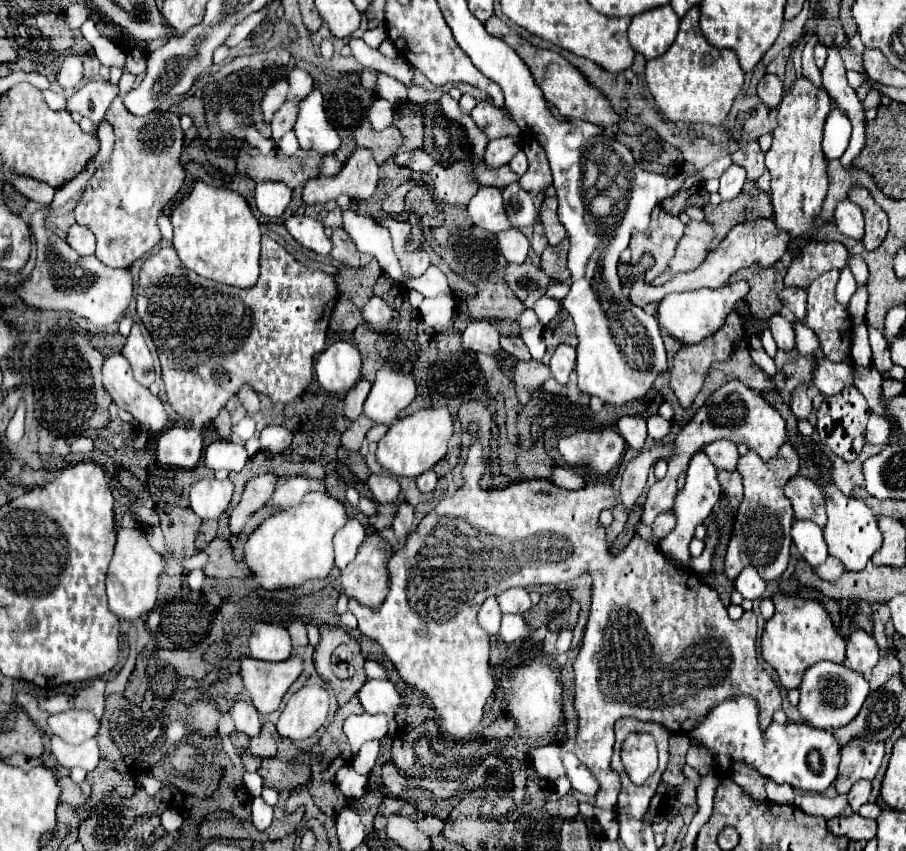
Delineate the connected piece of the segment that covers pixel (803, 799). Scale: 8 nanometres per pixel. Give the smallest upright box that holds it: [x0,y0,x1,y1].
[794,793,848,819]

